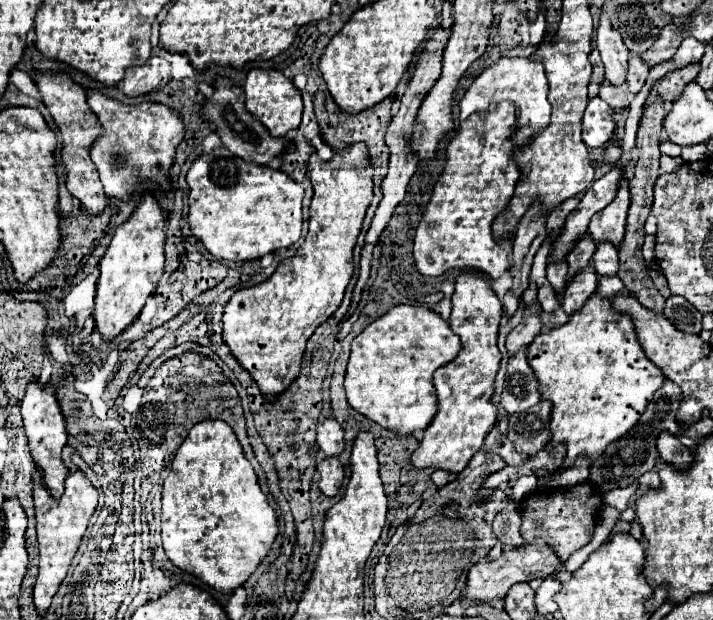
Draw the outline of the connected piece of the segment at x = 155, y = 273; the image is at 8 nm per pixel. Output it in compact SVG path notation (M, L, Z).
M146 194L130 220L116 230L116 236L112 238L104 260L100 262L96 306L92 314L96 330L106 342L124 332L144 308L146 298L154 294L158 280L164 274L164 226L166 220L162 216L162 208L154 200L154 196Z

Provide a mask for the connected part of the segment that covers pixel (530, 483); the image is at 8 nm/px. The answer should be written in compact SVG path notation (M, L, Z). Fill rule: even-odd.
M530 474L530 476L520 476L518 480L516 480L516 484L514 484L514 500L516 502L520 502L524 496L528 496L532 490L536 490L538 486L536 486L536 476L534 474Z

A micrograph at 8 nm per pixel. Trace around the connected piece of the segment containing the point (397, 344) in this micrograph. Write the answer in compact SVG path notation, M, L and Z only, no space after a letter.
M394 306L352 340L344 382L348 402L356 412L396 434L428 428L438 412L432 374L452 362L460 350L460 338L436 312L422 306Z

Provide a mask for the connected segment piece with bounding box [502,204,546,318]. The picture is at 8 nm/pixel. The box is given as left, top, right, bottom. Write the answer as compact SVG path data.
M536 204L524 220L520 220L520 226L514 236L514 264L512 264L512 290L506 292L502 298L506 318L512 318L514 312L520 306L520 298L524 290L528 288L528 276L532 268L534 254L538 252L540 244L546 238L546 216L542 216L540 206Z

